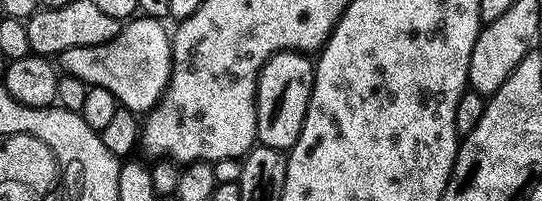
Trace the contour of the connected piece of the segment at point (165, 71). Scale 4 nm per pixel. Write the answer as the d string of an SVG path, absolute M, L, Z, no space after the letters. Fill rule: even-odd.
M135 16L110 42L64 50L58 57L59 68L88 87L109 90L125 110L147 114L163 98L172 74L172 44L164 26L161 20Z

